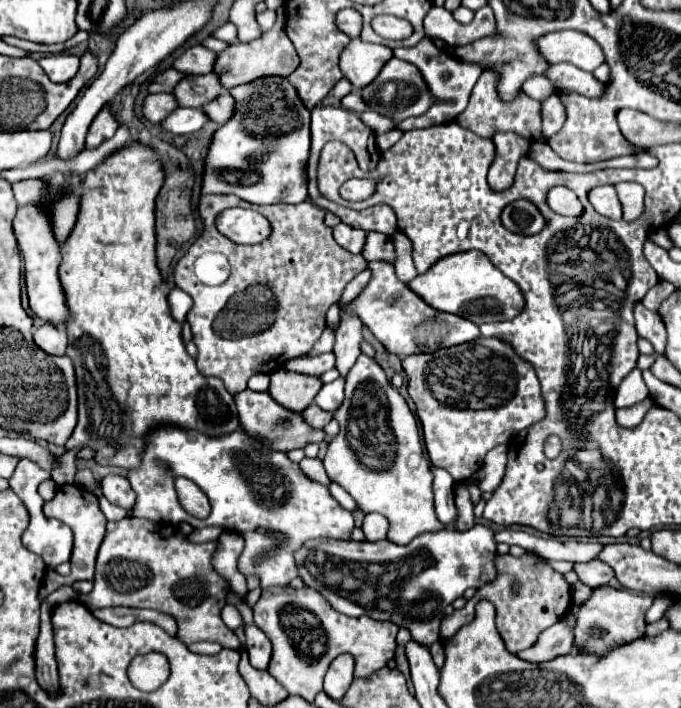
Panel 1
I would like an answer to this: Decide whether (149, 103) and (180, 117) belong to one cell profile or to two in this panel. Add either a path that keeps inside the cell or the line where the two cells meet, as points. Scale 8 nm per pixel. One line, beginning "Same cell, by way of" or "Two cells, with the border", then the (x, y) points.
Two cells, with the border (160, 125), (160, 123), (173, 110), (175, 110), (175, 108), (178, 107)

